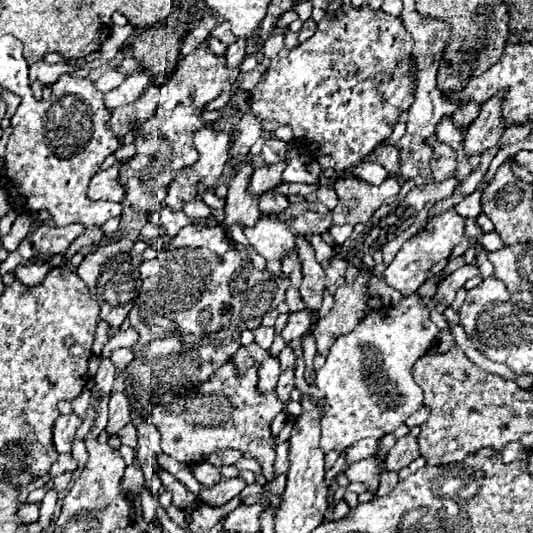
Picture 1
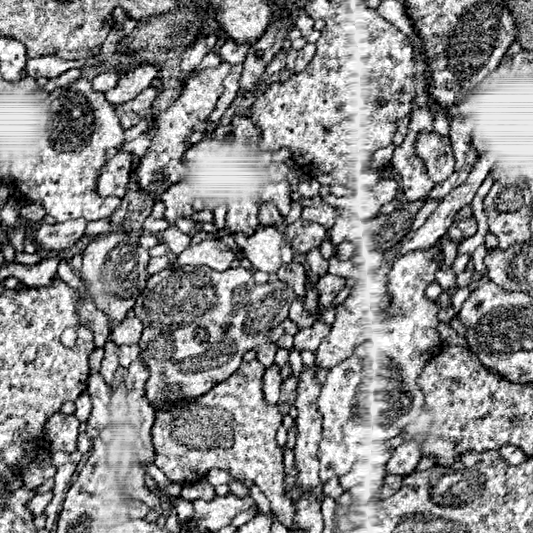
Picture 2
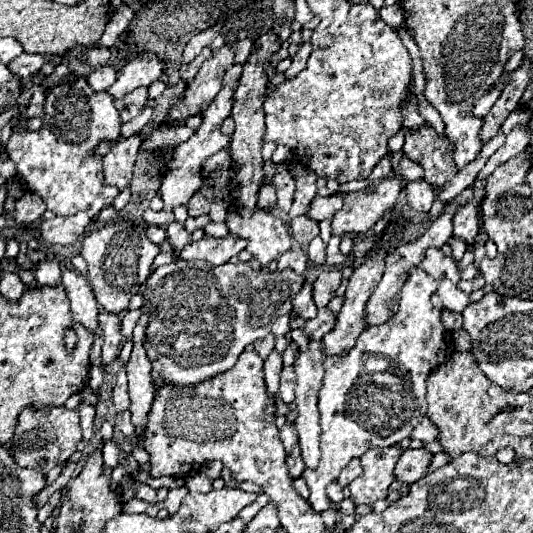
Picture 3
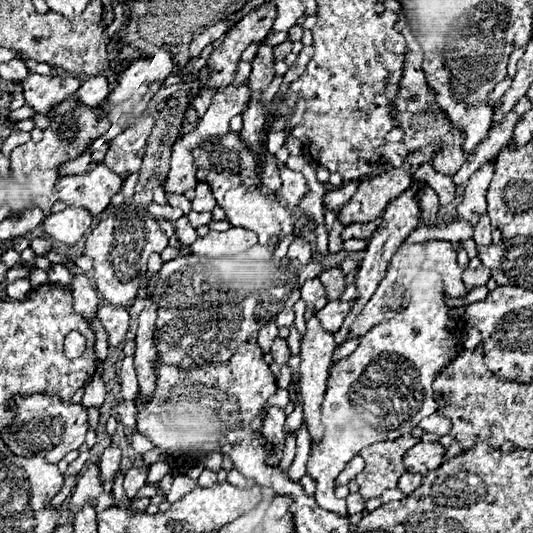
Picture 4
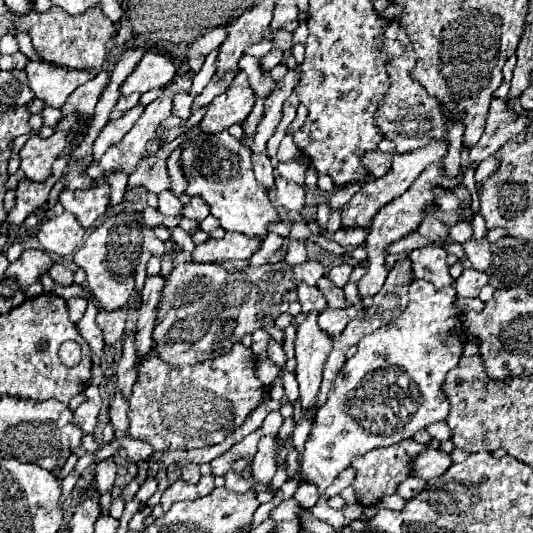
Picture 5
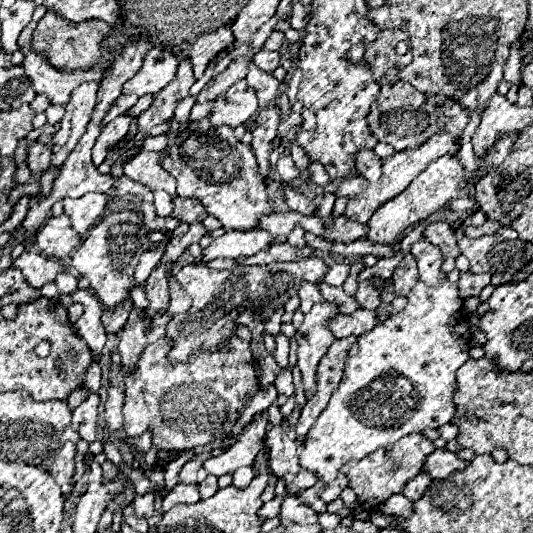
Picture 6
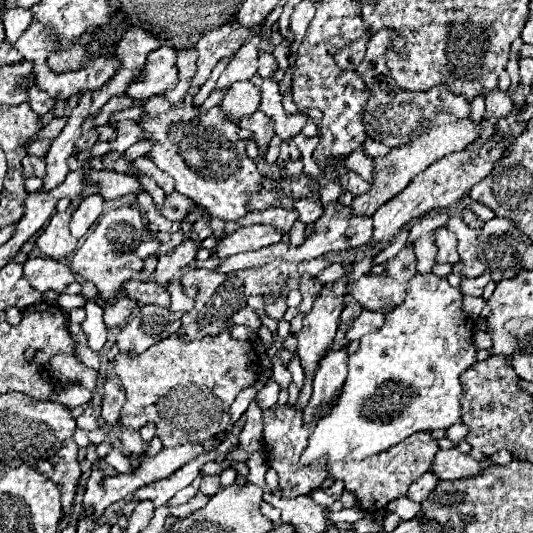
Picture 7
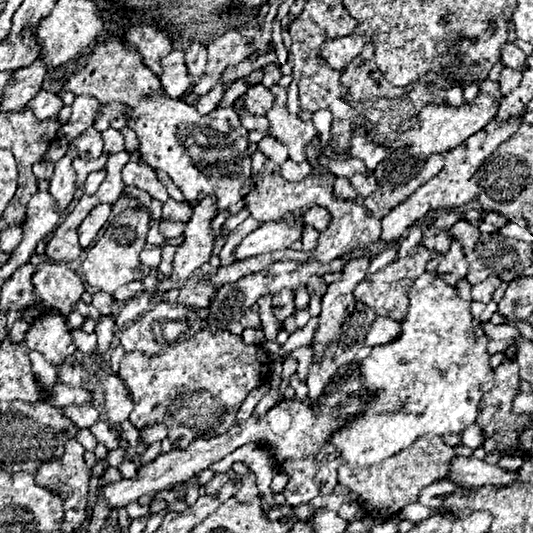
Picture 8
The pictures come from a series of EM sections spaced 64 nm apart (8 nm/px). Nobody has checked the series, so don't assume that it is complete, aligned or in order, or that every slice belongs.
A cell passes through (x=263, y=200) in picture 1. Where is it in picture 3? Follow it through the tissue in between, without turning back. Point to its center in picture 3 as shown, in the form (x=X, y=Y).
(x=267, y=202)

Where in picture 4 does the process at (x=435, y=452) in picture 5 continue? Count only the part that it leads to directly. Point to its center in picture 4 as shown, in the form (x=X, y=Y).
(x=426, y=457)

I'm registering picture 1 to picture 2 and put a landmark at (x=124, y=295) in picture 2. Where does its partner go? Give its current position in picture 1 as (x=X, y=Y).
(x=124, y=299)

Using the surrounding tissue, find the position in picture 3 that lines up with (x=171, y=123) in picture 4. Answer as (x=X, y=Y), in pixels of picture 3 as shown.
(x=166, y=130)

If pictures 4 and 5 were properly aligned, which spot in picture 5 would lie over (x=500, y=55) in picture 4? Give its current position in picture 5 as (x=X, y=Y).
(x=495, y=62)

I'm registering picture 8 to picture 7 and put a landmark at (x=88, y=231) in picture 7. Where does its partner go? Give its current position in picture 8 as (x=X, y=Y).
(x=96, y=236)

